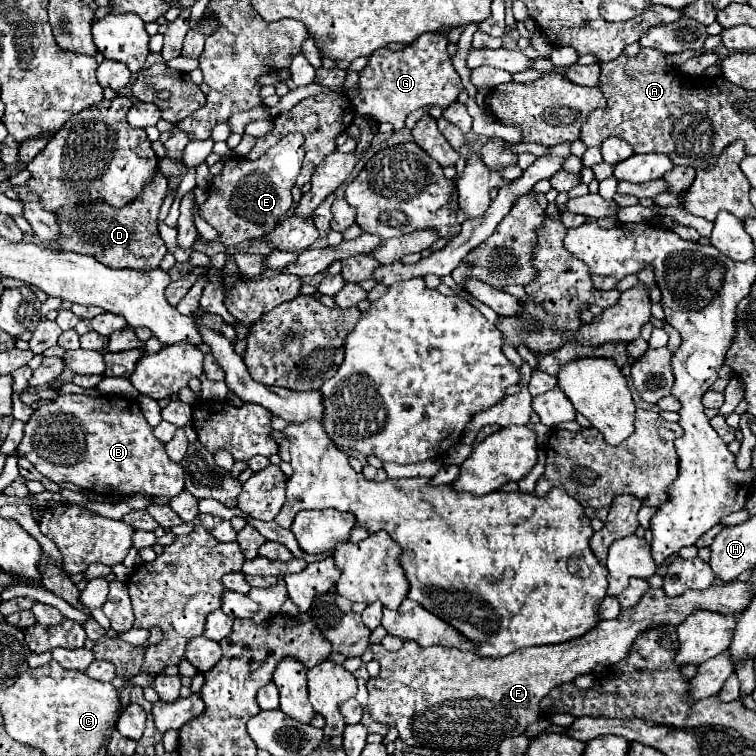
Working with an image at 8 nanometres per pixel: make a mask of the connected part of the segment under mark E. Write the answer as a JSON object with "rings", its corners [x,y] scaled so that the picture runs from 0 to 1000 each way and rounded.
{"rings":[[[388,175],[374,180],[343,212],[327,212],[316,206],[303,209],[295,228],[282,235],[279,243],[284,243],[284,249],[263,272],[263,286],[290,307],[290,317],[298,325],[353,312],[388,272],[385,249],[396,233],[401,206],[401,180]]]}

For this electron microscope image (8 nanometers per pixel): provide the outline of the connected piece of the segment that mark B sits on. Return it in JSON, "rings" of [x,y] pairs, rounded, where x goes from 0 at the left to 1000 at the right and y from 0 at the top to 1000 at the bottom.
{"rings":[[[83,521],[75,529],[52,537],[33,563],[33,577],[22,598],[25,603],[36,606],[60,632],[75,640],[94,638],[110,648],[123,648],[128,653],[152,659],[165,659],[173,653],[229,659],[242,648],[245,640],[242,616],[221,603],[218,587],[202,577],[202,569],[189,553],[184,534],[163,524],[120,526],[115,521]]]}

